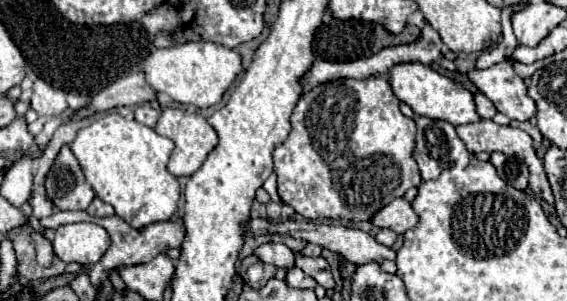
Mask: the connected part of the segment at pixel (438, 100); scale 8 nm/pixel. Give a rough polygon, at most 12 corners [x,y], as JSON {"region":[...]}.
{"region":[[426,64],[390,68],[396,98],[454,126],[480,120],[472,94]]}

